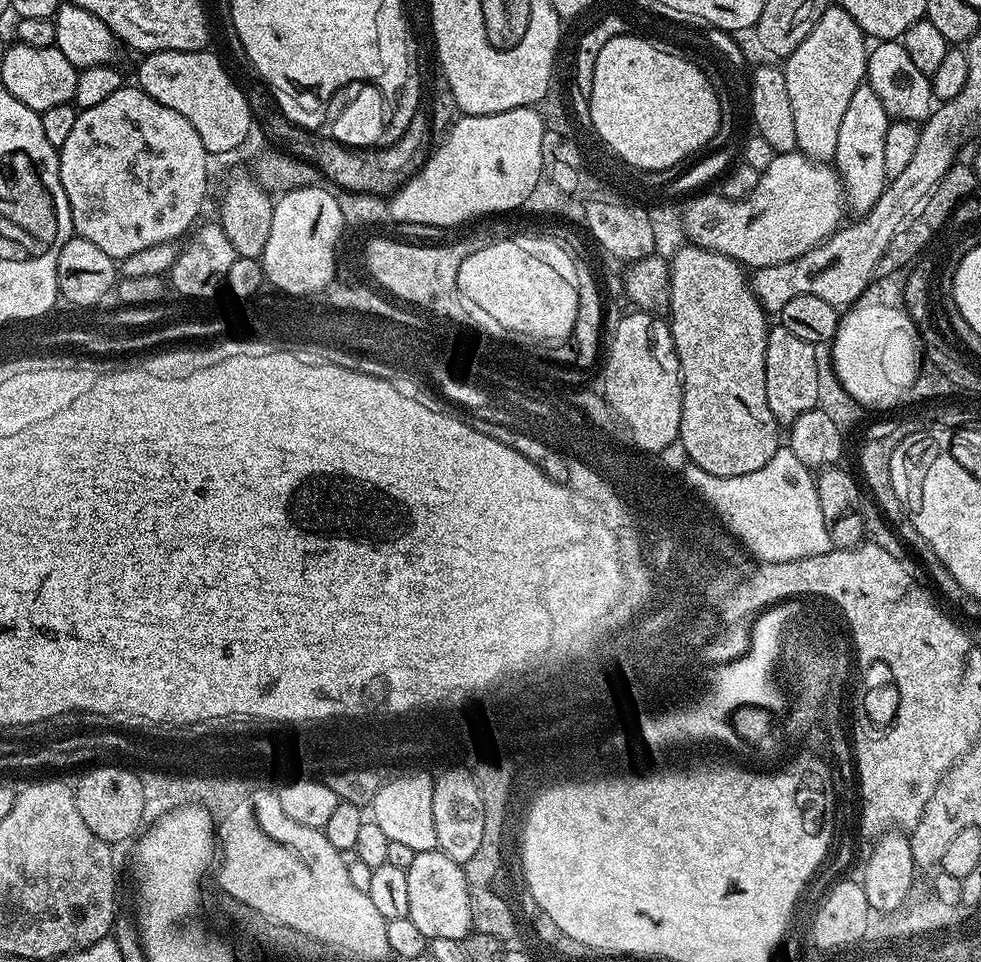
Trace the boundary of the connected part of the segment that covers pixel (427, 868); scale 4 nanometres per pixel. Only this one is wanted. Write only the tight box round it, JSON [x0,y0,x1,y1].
[406,850,473,941]

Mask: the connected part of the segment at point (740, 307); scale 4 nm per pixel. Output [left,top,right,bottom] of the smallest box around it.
[668,247,782,474]

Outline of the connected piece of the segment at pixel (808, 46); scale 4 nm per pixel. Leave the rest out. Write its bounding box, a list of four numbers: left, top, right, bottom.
[783,6,869,162]

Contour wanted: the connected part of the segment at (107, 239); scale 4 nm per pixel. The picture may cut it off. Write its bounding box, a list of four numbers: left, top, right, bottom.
[58,86,210,261]

